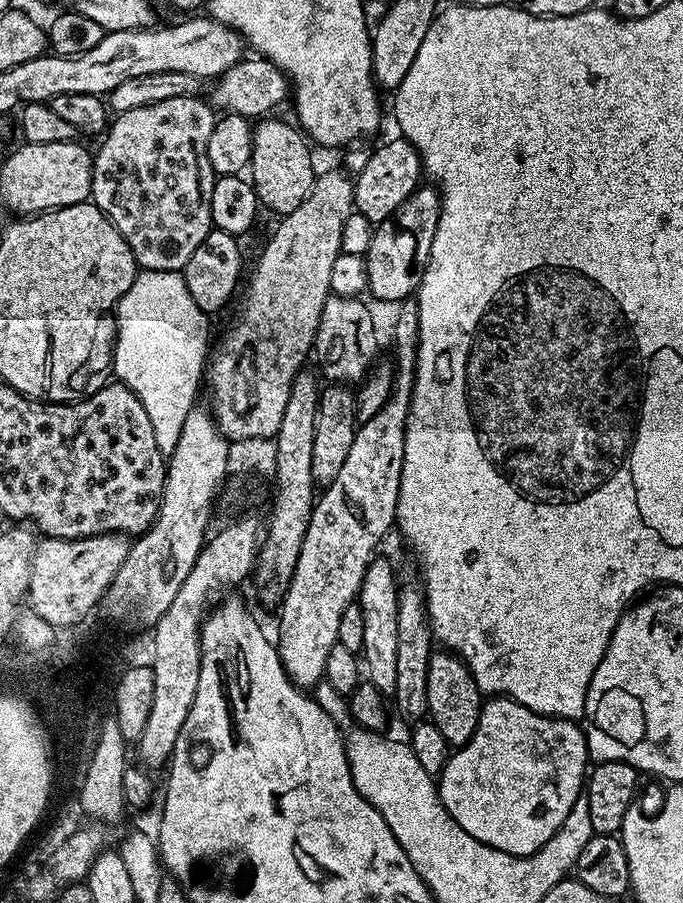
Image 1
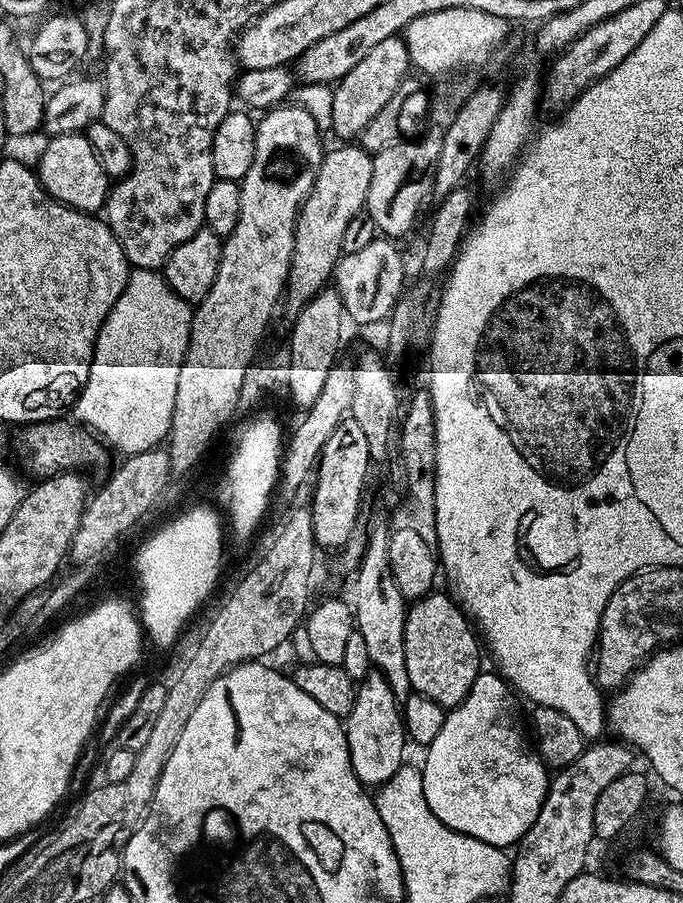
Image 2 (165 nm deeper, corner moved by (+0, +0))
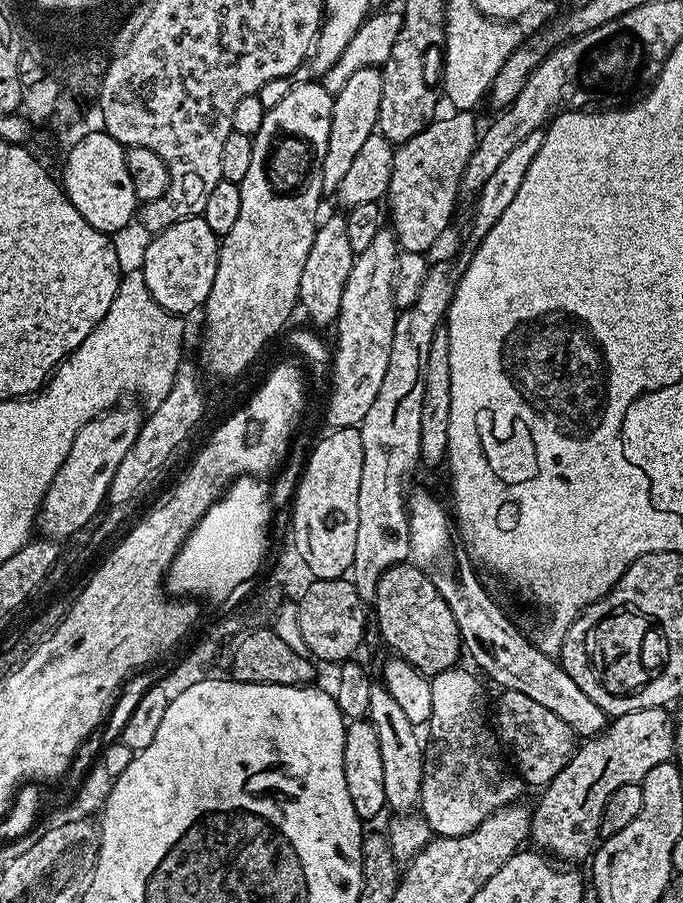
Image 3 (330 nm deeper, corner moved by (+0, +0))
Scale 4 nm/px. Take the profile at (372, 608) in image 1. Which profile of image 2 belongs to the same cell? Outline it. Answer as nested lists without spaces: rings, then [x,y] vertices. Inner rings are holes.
[[[373,670],[359,681],[354,698],[354,710],[350,710],[343,725],[350,750],[350,766],[354,766],[354,774],[360,783],[376,790],[381,784],[394,778],[394,774],[405,763],[406,733],[398,697],[394,690],[390,690],[390,682],[386,682],[382,673]]]

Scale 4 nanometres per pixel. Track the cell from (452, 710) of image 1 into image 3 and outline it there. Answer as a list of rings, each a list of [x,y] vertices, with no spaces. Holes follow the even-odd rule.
[[[409,562],[390,566],[378,582],[374,607],[380,636],[396,651],[393,653],[399,659],[410,662],[410,666],[429,678],[457,667],[459,660],[456,659],[462,656],[458,623],[445,598],[422,570]]]

